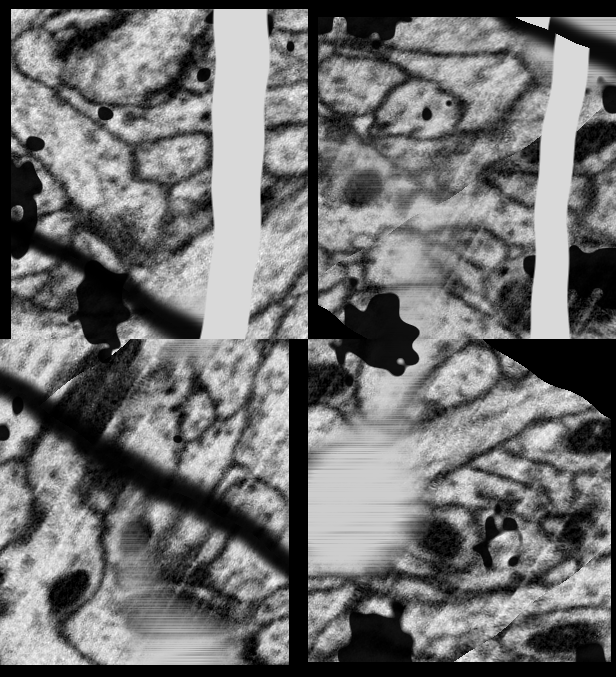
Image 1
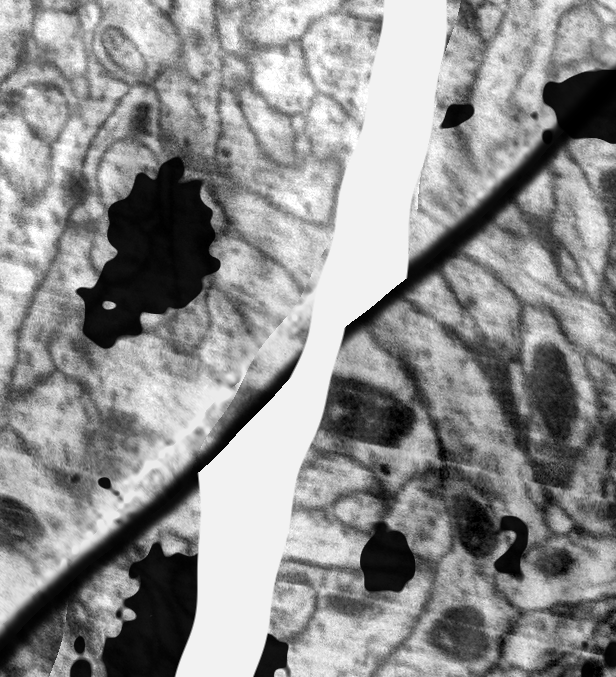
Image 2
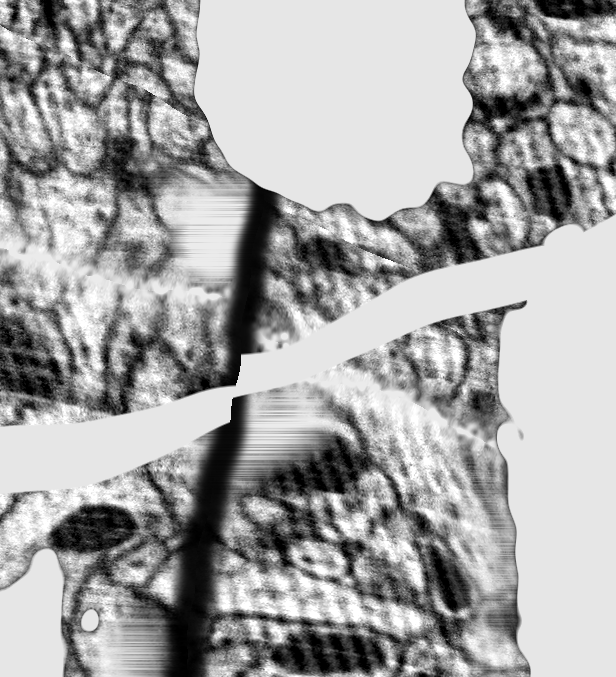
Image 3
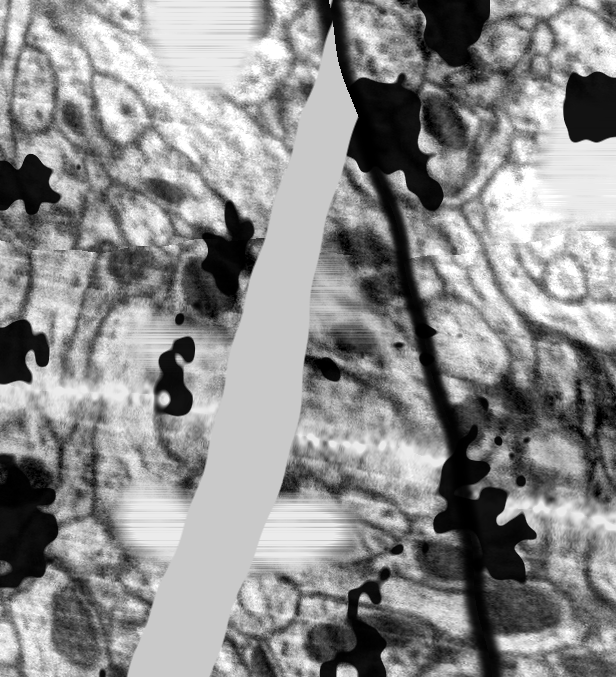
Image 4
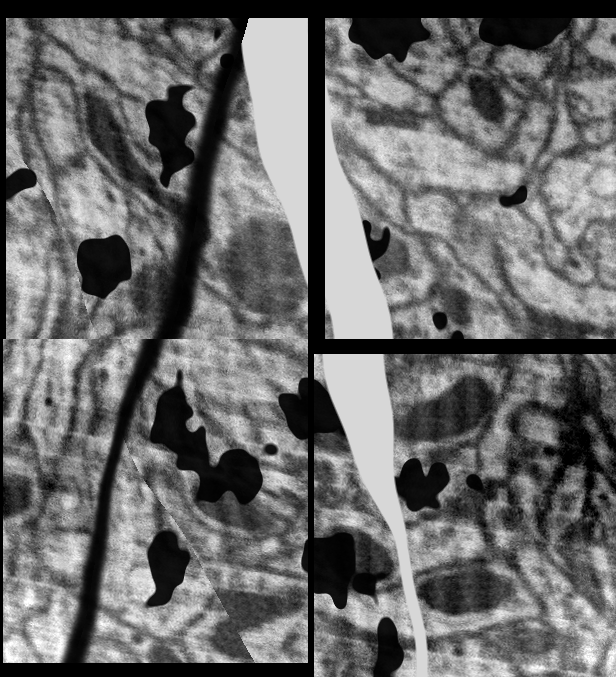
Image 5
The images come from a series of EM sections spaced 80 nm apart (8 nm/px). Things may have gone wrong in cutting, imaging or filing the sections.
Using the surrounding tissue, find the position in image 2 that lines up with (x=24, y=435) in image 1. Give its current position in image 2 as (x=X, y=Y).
(x=118, y=409)

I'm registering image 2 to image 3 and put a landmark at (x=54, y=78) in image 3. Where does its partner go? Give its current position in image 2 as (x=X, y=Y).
(x=9, y=121)

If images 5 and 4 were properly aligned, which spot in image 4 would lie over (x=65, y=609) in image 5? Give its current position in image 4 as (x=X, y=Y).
(x=51, y=591)

